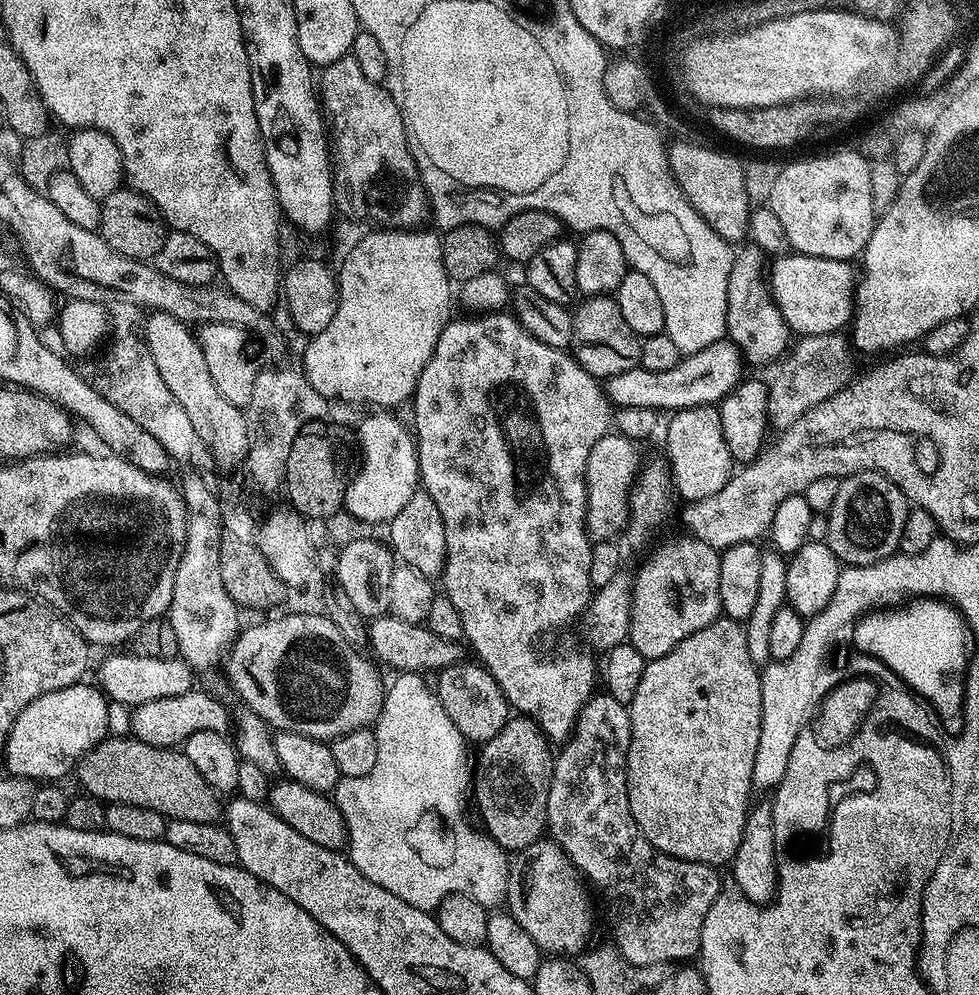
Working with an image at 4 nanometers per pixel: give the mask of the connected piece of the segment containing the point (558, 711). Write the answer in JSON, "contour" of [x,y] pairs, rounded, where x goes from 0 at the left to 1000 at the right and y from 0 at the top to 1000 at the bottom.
{"contour":[[[506,312],[495,313],[493,316],[482,316],[479,322],[465,322],[459,321],[454,330],[450,332],[449,339],[446,342],[446,347],[443,348],[442,356],[435,364],[434,370],[430,374],[430,378],[426,382],[425,393],[419,401],[419,409],[421,408],[421,422],[425,425],[423,429],[423,441],[425,443],[425,455],[427,456],[427,464],[429,465],[429,481],[431,483],[432,493],[439,496],[439,501],[443,501],[443,506],[447,509],[447,517],[451,517],[451,525],[456,533],[456,565],[454,566],[454,573],[451,576],[451,584],[454,583],[454,591],[451,587],[453,598],[460,601],[460,605],[464,605],[464,610],[468,613],[468,618],[472,621],[472,633],[474,634],[474,643],[476,647],[486,654],[485,662],[493,667],[502,679],[507,682],[509,689],[513,693],[513,697],[519,704],[520,709],[530,719],[537,720],[552,731],[552,735],[560,741],[561,745],[571,746],[579,745],[588,734],[588,724],[592,721],[592,716],[605,703],[607,696],[611,691],[611,663],[604,659],[601,655],[591,655],[588,651],[568,651],[565,655],[559,655],[556,651],[551,651],[552,642],[555,641],[559,635],[564,635],[567,631],[576,631],[579,627],[584,627],[588,622],[596,620],[601,614],[601,609],[605,605],[607,598],[607,588],[605,585],[605,548],[607,546],[606,540],[603,538],[599,530],[601,522],[601,484],[599,481],[599,466],[603,460],[603,452],[607,452],[607,446],[611,444],[611,440],[620,438],[627,426],[627,407],[621,400],[618,387],[614,385],[610,379],[603,377],[598,370],[592,367],[583,353],[567,350],[558,344],[554,344],[549,338],[538,333],[534,326],[526,317],[518,318],[518,313]]]}

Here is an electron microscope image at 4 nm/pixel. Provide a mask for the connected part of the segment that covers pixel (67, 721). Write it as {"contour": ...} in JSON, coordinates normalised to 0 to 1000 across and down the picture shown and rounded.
{"contour":[[[83,685],[73,687],[63,693],[55,693],[51,697],[43,697],[18,718],[14,730],[8,735],[8,748],[2,753],[7,779],[19,780],[21,784],[34,786],[61,786],[65,779],[77,773],[78,767],[83,764],[92,753],[100,750],[102,745],[111,739],[110,712],[112,705],[97,686]]]}

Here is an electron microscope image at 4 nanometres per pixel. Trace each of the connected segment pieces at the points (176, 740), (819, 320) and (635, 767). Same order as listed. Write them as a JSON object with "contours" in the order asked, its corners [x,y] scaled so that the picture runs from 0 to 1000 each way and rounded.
{"contours":[[[[193,693],[190,697],[182,697],[178,702],[161,702],[157,706],[140,708],[134,713],[134,739],[140,744],[162,752],[180,752],[187,749],[202,734],[219,734],[232,737],[233,731],[238,731],[239,722],[233,717],[233,712],[221,699],[212,695]]],[[[797,255],[788,262],[787,276],[783,278],[784,288],[789,294],[789,303],[795,308],[799,320],[806,331],[814,339],[825,337],[848,337],[857,335],[862,326],[869,323],[872,313],[872,294],[874,292],[875,274],[870,274],[870,265],[865,261],[849,261],[839,257],[819,257],[816,255]]],[[[733,621],[705,641],[697,641],[684,657],[659,666],[656,685],[640,709],[646,735],[641,801],[652,834],[674,856],[701,866],[736,870],[754,854],[766,811],[764,799],[770,796],[770,758],[774,758],[778,734],[776,677],[762,650],[759,626],[743,621]]]]}

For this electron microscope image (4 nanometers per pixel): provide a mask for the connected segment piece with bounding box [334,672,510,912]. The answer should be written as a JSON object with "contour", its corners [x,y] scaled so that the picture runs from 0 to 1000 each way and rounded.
{"contour":[[[411,675],[403,681],[406,683],[401,687],[395,688],[392,696],[392,709],[388,715],[388,721],[384,723],[382,729],[386,746],[386,762],[382,765],[382,774],[378,774],[378,778],[370,778],[370,782],[350,781],[343,787],[341,793],[341,803],[353,826],[355,835],[353,859],[362,870],[366,870],[366,874],[370,874],[370,878],[374,878],[374,882],[378,882],[378,886],[386,886],[386,890],[390,890],[390,894],[398,894],[398,898],[407,898],[407,903],[411,903],[411,907],[415,907],[419,911],[427,911],[433,917],[441,917],[464,896],[471,896],[474,901],[484,903],[484,907],[488,907],[496,914],[510,914],[519,903],[521,860],[504,846],[502,840],[490,834],[485,836],[474,825],[474,799],[477,796],[479,799],[480,796],[480,768],[478,772],[478,756],[474,753],[476,751],[474,739],[468,734],[468,730],[464,730],[464,726],[460,726],[460,718],[456,718],[456,714],[451,714],[451,706],[446,702],[442,688],[438,684],[436,687],[433,684],[436,682],[430,676]]]}

